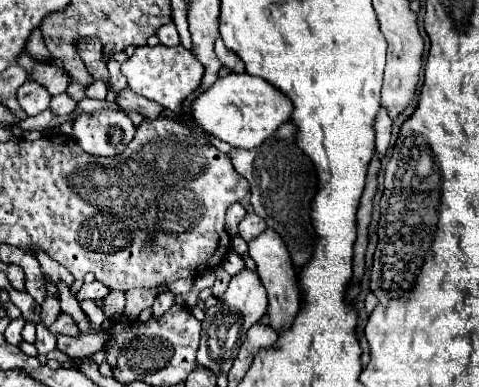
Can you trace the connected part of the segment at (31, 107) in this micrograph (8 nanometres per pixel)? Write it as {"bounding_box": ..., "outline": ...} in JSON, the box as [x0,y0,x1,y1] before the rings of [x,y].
{"bounding_box":[17,80,51,116],"outline":[[[27,80],[19,90],[17,90],[17,100],[21,104],[21,108],[25,110],[27,116],[37,116],[39,112],[49,108],[51,102],[51,94],[37,82]]]}

